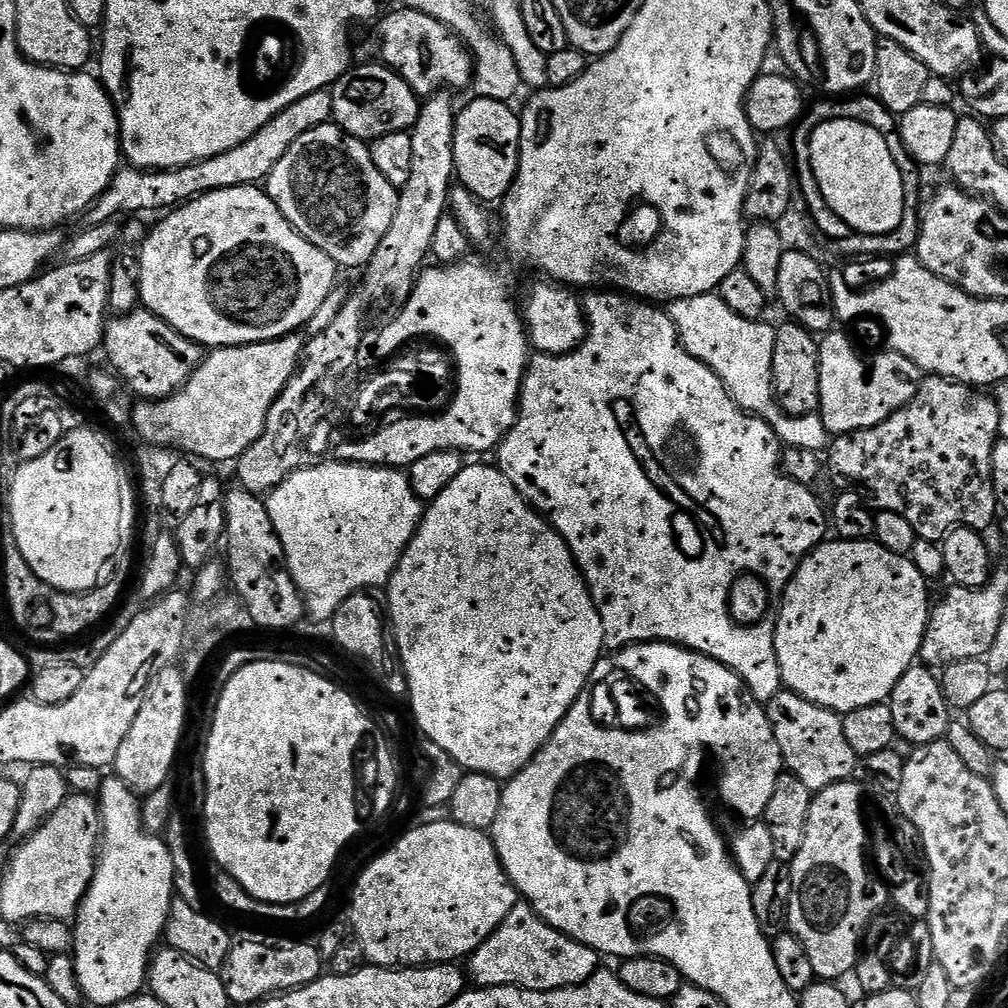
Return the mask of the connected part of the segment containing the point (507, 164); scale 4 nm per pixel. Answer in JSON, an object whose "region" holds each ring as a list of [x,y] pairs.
{"region":[[[472,98],[472,101],[456,113],[454,130],[454,176],[459,187],[470,190],[470,194],[481,202],[503,201],[507,196],[520,165],[520,118],[511,103],[490,98]]]}

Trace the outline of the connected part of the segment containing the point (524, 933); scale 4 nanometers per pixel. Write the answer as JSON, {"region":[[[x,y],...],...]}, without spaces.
{"region":[[[518,902],[510,914],[466,960],[466,972],[478,988],[525,988],[549,992],[586,982],[601,967],[601,953],[550,926],[526,902]]]}

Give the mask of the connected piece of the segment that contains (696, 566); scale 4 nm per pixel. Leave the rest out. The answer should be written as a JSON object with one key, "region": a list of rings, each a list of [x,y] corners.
{"region":[[[596,290],[591,294],[583,297],[584,315],[588,318],[588,337],[581,342],[578,348],[572,352],[567,352],[565,356],[545,356],[536,354],[528,361],[528,366],[524,370],[524,381],[520,387],[520,403],[518,405],[518,415],[516,417],[516,425],[504,436],[501,442],[498,455],[498,467],[504,473],[505,478],[514,485],[518,490],[518,494],[522,494],[522,498],[528,501],[537,512],[543,514],[548,523],[556,529],[556,532],[568,544],[568,548],[572,551],[572,557],[576,560],[577,566],[580,567],[580,573],[584,575],[584,580],[588,583],[588,589],[592,595],[593,602],[596,603],[598,614],[602,618],[602,626],[604,627],[604,638],[609,649],[619,650],[626,648],[630,644],[650,644],[653,642],[663,642],[666,644],[674,644],[682,648],[690,648],[694,652],[700,652],[703,656],[708,656],[712,660],[716,660],[719,664],[725,664],[730,671],[737,676],[745,686],[752,691],[752,697],[761,702],[772,700],[782,690],[782,681],[780,678],[780,667],[778,666],[778,658],[776,657],[776,617],[778,615],[778,605],[784,594],[784,587],[788,585],[788,581],[792,579],[792,575],[799,570],[801,562],[805,556],[808,556],[819,546],[825,543],[826,535],[830,528],[829,521],[826,519],[826,508],[820,505],[820,500],[815,496],[813,489],[806,485],[800,485],[790,477],[784,475],[781,471],[781,453],[782,445],[780,439],[776,437],[775,430],[766,423],[761,416],[754,416],[750,412],[743,412],[741,408],[734,402],[734,398],[726,390],[724,383],[718,378],[718,374],[714,374],[714,370],[710,370],[710,366],[706,366],[702,362],[698,362],[698,358],[694,358],[680,345],[680,335],[676,333],[674,322],[667,314],[667,311],[660,312],[655,303],[645,302],[639,298],[633,298],[627,294],[621,294],[615,290]]]}

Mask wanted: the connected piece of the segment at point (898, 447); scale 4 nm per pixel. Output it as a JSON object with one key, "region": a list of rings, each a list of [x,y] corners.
{"region":[[[925,375],[918,386],[918,394],[906,402],[890,418],[878,422],[878,426],[863,428],[857,432],[841,432],[829,443],[826,449],[826,468],[833,472],[840,479],[840,488],[862,496],[869,508],[876,512],[893,512],[902,514],[910,526],[914,526],[917,537],[922,540],[933,542],[943,541],[944,537],[952,531],[953,528],[973,528],[978,533],[987,533],[987,528],[997,523],[998,505],[996,503],[996,491],[994,490],[994,478],[992,477],[992,459],[994,450],[1000,440],[1000,411],[996,405],[995,399],[991,395],[983,396],[983,391],[967,384],[961,384],[958,380],[947,380],[945,376]]]}

